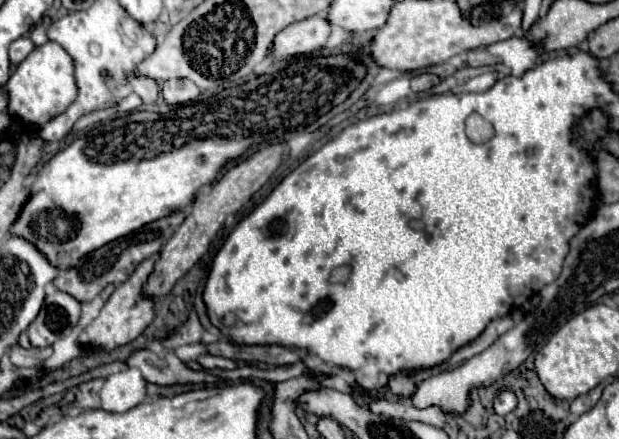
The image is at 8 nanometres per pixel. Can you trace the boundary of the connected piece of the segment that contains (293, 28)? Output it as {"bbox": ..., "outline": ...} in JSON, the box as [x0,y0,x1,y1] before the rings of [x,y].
{"bbox":[269,16,331,62],"outline":[[[313,16],[281,30],[269,54],[275,62],[287,60],[299,54],[315,54],[325,46],[329,34],[331,34],[329,22],[323,16]]]}

